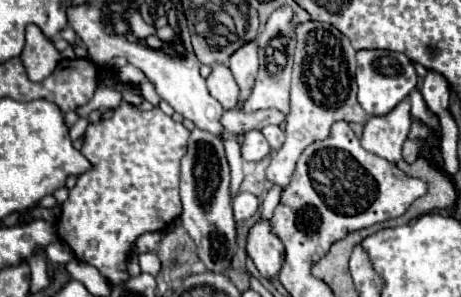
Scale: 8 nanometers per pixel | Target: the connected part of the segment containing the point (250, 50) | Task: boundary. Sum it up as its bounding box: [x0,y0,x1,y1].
[227,42,259,104]

